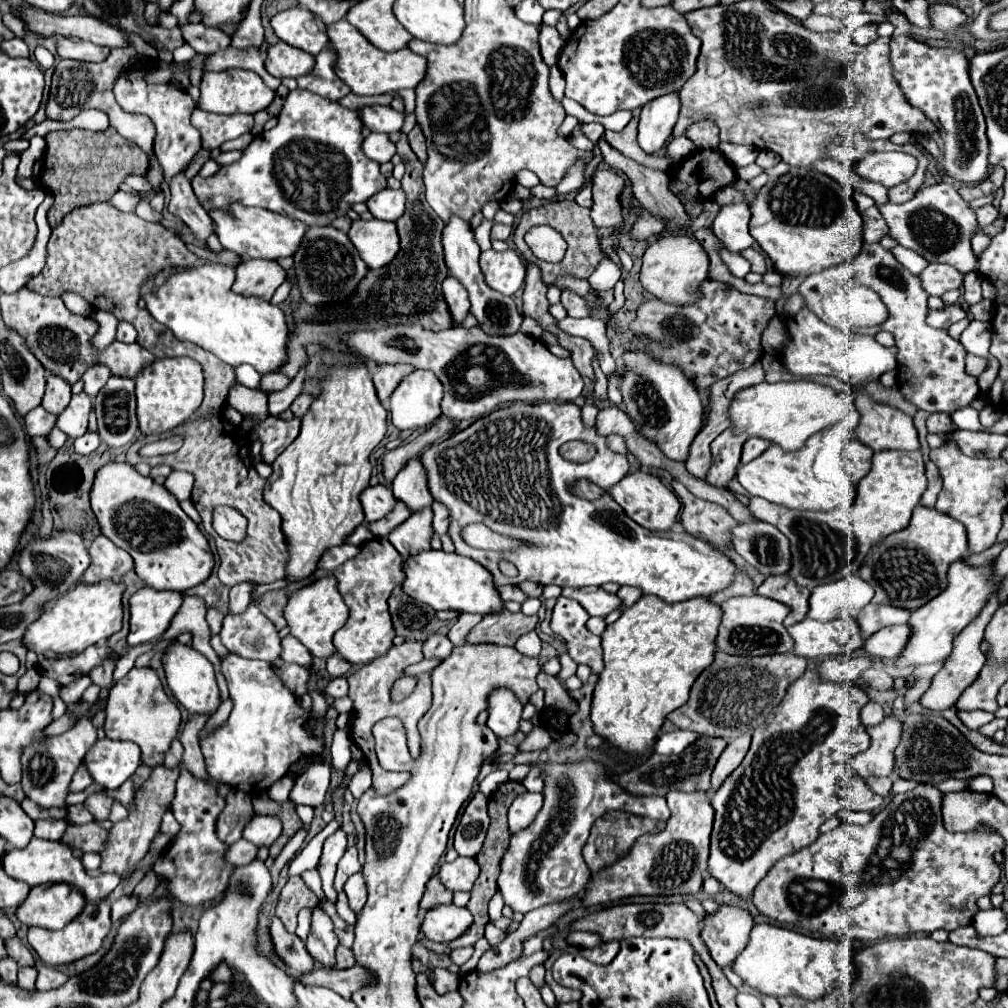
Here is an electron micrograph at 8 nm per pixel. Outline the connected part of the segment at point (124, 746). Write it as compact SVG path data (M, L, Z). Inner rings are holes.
M99 739L83 757L83 765L87 767L93 783L103 785L107 789L117 789L123 781L127 781L141 763L141 749L131 741L113 741Z

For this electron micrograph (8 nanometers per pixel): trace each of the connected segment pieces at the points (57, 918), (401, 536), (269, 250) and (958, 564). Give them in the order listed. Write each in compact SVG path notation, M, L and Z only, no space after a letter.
M37 885L31 889L25 903L17 907L17 917L25 925L57 931L63 929L67 923L71 923L79 913L83 913L85 905L87 905L85 895L79 893L79 889L75 889L73 885Z
M423 509L421 513L415 513L407 521L403 521L403 525L395 527L387 539L403 555L403 559L409 559L429 549L431 537L433 537L431 509Z
M231 205L231 213L213 211L209 215L211 215L211 219L213 219L215 227L217 227L221 245L225 249L235 251L243 259L291 257L299 249L307 229L309 229L305 223L301 223L297 219L289 219L285 215L279 215L279 213L273 213L273 211L265 211L265 209L259 209L259 207L249 207L247 209L243 205Z
M961 559L955 561L949 569L949 587L943 593L939 593L935 599L931 599L927 605L911 613L909 617L911 637L903 653L895 657L893 665L897 669L907 669L907 667L917 667L923 663L935 663L947 659L953 649L953 639L963 631L963 627L967 627L973 621L973 617L983 609L985 601L989 599L993 589L991 571L993 565L969 567Z

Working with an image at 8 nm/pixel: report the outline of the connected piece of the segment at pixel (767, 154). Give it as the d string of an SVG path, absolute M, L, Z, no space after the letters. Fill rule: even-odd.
M761 151L757 161L755 161L759 167L773 167L779 163L779 155L777 153L771 153L771 151Z

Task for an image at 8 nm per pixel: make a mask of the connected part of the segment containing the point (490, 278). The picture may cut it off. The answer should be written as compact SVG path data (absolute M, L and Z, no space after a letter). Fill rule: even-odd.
M507 249L503 253L499 251L483 251L481 253L481 271L485 277L485 283L503 293L503 295L513 295L517 289L521 289L525 281L525 265L523 259Z

